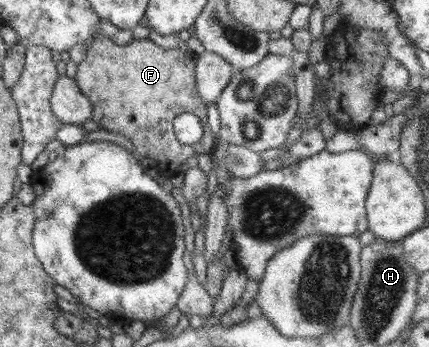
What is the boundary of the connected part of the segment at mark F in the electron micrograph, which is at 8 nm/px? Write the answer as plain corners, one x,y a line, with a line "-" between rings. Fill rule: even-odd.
99,33
96,36
94,36
93,40
88,44
88,54
86,54
86,58
78,64
78,70
76,70
76,76
75,81
77,82
77,85
79,86
79,89
83,92
84,96
87,96
90,99
90,102
93,104
93,113
92,113
92,120
94,122
98,122
100,126
105,129
106,131
110,132
116,132
116,134
121,134
122,136
126,136
130,142
133,144
133,148
135,149
135,157
139,161
139,163
144,166
145,168
155,168
157,172
162,177
172,178
181,171
181,169
185,168
185,163
188,158
192,158
192,156
195,156
197,158
198,155
205,155
208,153
211,153
214,149
214,146
216,144
216,135
212,133
210,130
210,127
207,123
207,106
205,102
200,98
200,95
197,91
197,86
195,83
195,67
197,62
197,55
194,54
192,51
185,51
182,52
182,50
178,48
175,49
164,49
163,47
160,47
156,45
153,41
148,39
132,39
132,42
129,42
128,44
124,46
120,46
119,44
116,44
113,42
113,40
109,36
104,36
103,34
-
183,112
191,112
192,114
195,114
202,123
203,126
203,137
201,138
200,142
193,144
193,145
186,145
182,144
174,134
174,129
172,126
174,118
178,116
179,114
182,114

